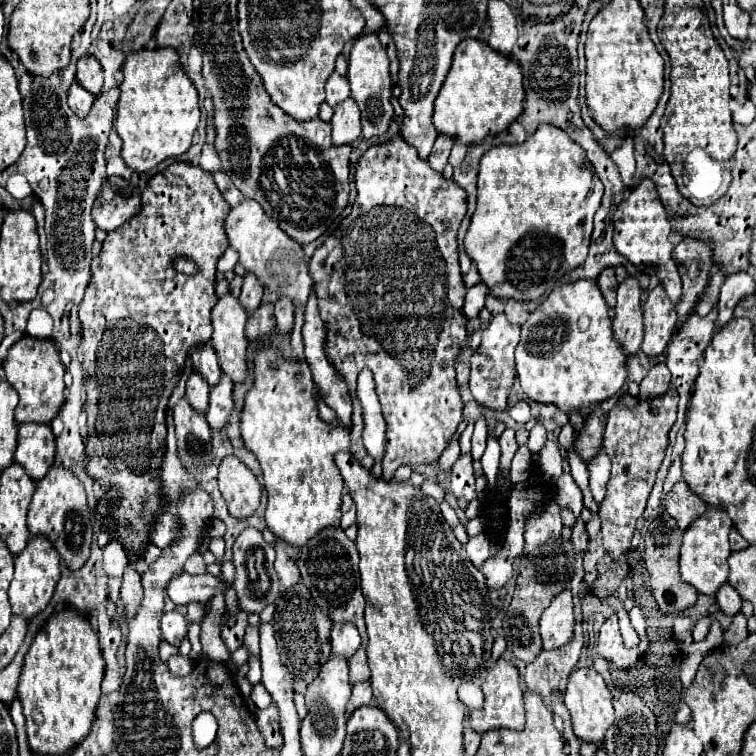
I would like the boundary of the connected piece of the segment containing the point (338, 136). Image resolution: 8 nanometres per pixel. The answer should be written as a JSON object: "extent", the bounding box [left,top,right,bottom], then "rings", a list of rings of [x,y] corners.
{"extent":[331,100,361,146],"rings":[[[345,100],[335,108],[335,114],[331,118],[331,138],[335,146],[353,144],[361,136],[361,112],[355,104],[355,100]]]}

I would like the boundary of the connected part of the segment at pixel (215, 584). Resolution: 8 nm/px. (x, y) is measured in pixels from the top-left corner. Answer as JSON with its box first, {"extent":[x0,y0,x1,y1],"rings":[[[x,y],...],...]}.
{"extent":[167,572,225,604],"rings":[[[179,572],[171,578],[167,586],[167,596],[175,604],[189,604],[189,602],[209,602],[215,594],[225,590],[225,582],[221,578],[203,574],[203,576],[191,576],[187,572]]]}

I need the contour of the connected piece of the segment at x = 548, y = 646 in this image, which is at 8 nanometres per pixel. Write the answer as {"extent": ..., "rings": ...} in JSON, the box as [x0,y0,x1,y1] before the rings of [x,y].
{"extent":[539,590,573,650],"rings":[[[571,590],[557,594],[549,608],[541,614],[539,634],[543,638],[543,650],[555,650],[571,642],[573,636],[573,600]]]}

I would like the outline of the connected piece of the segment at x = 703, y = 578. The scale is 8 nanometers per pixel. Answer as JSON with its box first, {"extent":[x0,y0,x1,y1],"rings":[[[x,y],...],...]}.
{"extent":[681,506,733,596],"rings":[[[709,506],[703,516],[695,518],[691,522],[691,526],[685,530],[683,534],[683,544],[681,544],[681,578],[685,582],[689,582],[691,586],[697,588],[697,592],[709,594],[713,596],[721,584],[727,582],[729,576],[729,568],[727,568],[727,556],[729,556],[729,532],[731,532],[733,524],[731,518],[727,516],[725,510]]]}

